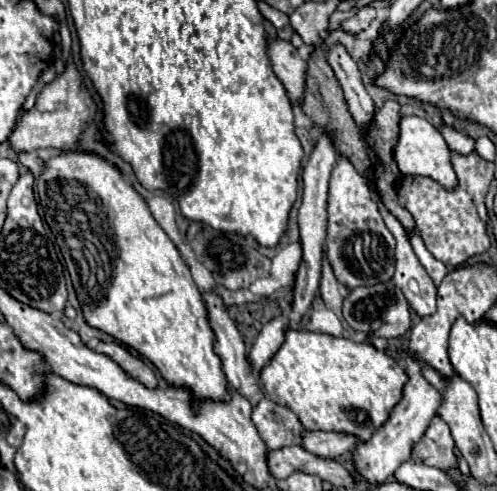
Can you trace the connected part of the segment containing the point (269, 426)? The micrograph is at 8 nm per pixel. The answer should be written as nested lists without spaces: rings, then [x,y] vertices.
[[[261,399],[261,403],[253,409],[251,419],[271,451],[301,445],[305,427],[287,407],[281,407],[271,399]]]

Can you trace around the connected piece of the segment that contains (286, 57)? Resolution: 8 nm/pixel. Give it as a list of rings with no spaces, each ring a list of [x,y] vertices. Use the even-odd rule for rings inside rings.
[[[283,39],[269,41],[267,55],[275,75],[285,85],[289,99],[293,103],[301,103],[305,93],[305,59],[289,41]]]

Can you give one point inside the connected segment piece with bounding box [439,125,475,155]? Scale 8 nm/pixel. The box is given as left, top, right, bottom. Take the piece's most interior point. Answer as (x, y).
(460, 143)

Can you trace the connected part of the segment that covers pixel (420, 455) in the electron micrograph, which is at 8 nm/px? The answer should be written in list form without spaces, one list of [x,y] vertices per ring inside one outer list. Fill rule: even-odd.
[[[441,417],[433,419],[421,443],[413,447],[411,459],[419,463],[421,461],[429,463],[431,467],[437,467],[443,471],[459,467],[459,457],[455,455],[455,441],[451,437],[447,423]]]

